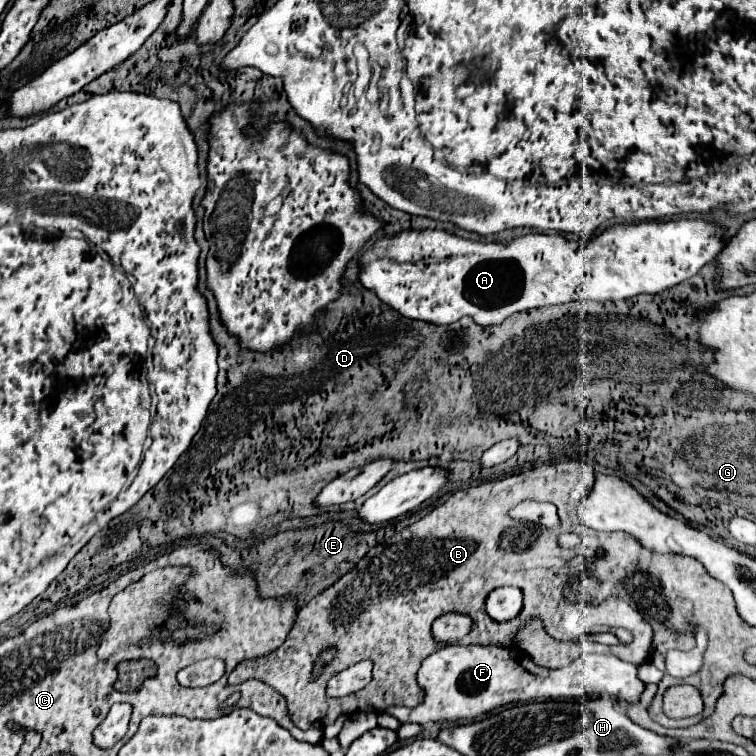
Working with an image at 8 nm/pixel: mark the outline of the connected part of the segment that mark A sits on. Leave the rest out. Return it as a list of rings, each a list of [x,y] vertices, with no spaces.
[[[681,218],[678,221],[642,221],[642,223],[616,223],[612,227],[608,227],[604,233],[600,233],[594,239],[588,241],[568,241],[560,235],[538,235],[538,233],[530,233],[530,235],[522,235],[522,237],[514,237],[508,243],[498,243],[498,241],[490,241],[490,243],[480,243],[480,241],[472,241],[472,239],[462,239],[450,231],[440,231],[440,229],[404,229],[396,235],[384,235],[382,239],[378,239],[362,257],[360,257],[360,283],[362,287],[370,289],[376,293],[376,297],[386,303],[388,307],[392,307],[394,311],[398,311],[402,317],[406,319],[418,319],[418,321],[426,321],[426,323],[434,323],[434,325],[450,325],[458,319],[462,319],[464,315],[472,317],[476,321],[476,325],[480,327],[494,327],[500,325],[504,319],[508,319],[514,313],[522,313],[522,311],[530,311],[530,309],[538,309],[538,307],[548,307],[548,305],[562,305],[568,301],[610,301],[610,299],[628,299],[634,295],[654,295],[660,293],[664,289],[670,289],[690,277],[694,277],[706,263],[714,261],[722,249],[726,247],[726,229],[718,223],[710,223],[704,219]]]

